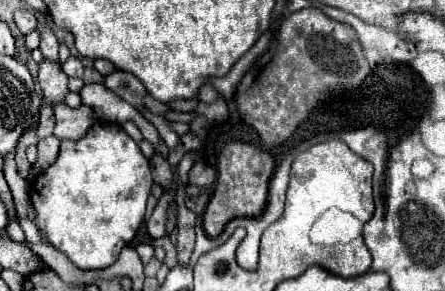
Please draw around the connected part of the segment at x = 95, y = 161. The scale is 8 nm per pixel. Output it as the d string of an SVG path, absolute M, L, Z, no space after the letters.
M96 120L80 140L62 140L56 162L42 172L30 186L30 200L38 210L36 224L44 230L44 238L64 252L82 270L104 270L114 264L120 250L132 242L142 226L146 202L152 190L150 162L138 144L124 132L120 124Z

